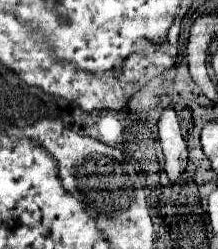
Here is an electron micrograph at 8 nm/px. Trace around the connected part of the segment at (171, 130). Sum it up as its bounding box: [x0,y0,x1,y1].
[157,106,187,182]

